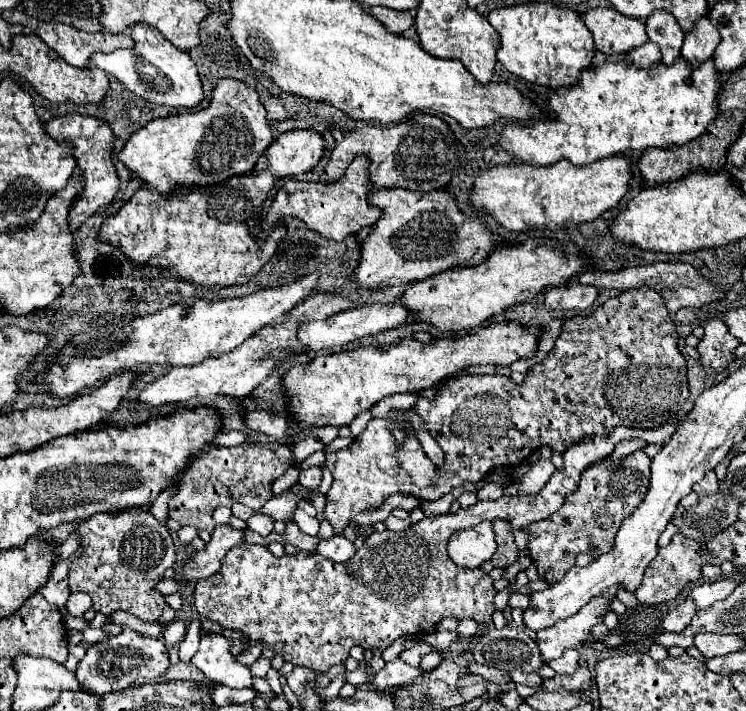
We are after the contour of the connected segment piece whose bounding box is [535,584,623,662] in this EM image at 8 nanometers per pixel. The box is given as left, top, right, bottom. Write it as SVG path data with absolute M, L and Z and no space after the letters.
M615 584L607 592L591 598L589 604L585 604L575 616L561 620L559 624L555 624L553 628L547 628L545 632L537 632L535 638L545 662L559 658L565 652L565 648L579 650L587 642L591 642L593 640L591 628L603 622L605 614L611 610L613 598L621 588L623 588L621 584Z

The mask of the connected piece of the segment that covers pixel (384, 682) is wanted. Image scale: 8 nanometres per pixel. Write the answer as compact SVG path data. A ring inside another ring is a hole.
M395 658L393 662L387 662L383 670L373 674L367 684L373 688L379 688L379 690L393 690L401 684L413 682L417 678L417 672L419 672L419 668L413 668L413 666L405 664L403 660Z

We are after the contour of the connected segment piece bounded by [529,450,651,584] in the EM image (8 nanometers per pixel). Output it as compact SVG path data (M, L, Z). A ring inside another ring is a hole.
M637 450L635 454L623 460L611 462L607 458L599 464L593 464L593 468L589 468L585 476L581 476L579 488L565 498L563 506L557 512L529 526L533 534L529 542L529 552L541 580L557 584L565 576L565 572L575 564L575 556L581 552L593 558L611 552L615 534L623 518L631 516L637 510L637 506L643 502L645 492L649 490L649 464L651 458L645 456L643 450Z

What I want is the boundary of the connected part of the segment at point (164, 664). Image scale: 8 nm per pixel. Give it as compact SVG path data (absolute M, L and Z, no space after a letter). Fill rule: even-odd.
M123 628L119 636L105 638L103 642L97 642L87 648L85 658L77 666L77 680L87 692L95 694L105 694L105 692L115 692L123 690L135 684L135 680L145 678L145 680L155 680L163 676L169 670L169 650L163 644L163 640L143 636L131 628Z

